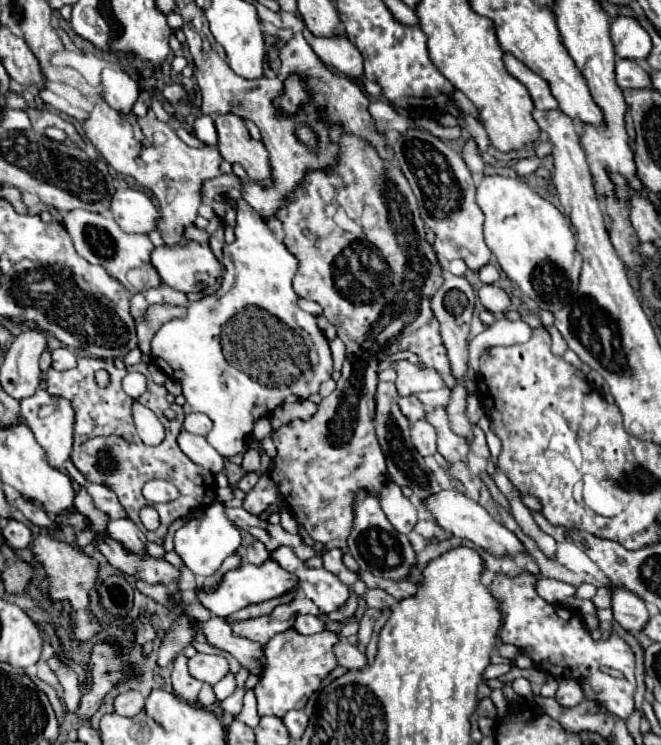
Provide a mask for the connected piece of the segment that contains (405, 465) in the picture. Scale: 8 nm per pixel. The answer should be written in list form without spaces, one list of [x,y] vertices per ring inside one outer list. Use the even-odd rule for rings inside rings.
[[[379,382],[377,386],[377,416],[375,416],[375,428],[377,428],[377,440],[383,448],[383,454],[387,458],[387,470],[391,480],[397,486],[409,486],[413,490],[413,494],[419,498],[419,502],[425,502],[431,494],[441,492],[443,488],[437,484],[437,480],[433,478],[429,466],[425,464],[423,456],[411,446],[409,440],[409,422],[407,418],[403,418],[399,406],[397,406],[397,390],[393,382]]]

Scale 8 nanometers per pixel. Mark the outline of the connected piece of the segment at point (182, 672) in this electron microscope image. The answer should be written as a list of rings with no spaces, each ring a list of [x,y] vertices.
[[[179,654],[175,658],[175,664],[173,664],[173,674],[171,674],[171,680],[173,680],[173,690],[175,694],[187,702],[187,704],[195,704],[197,702],[197,694],[201,690],[201,682],[195,680],[189,670],[187,670],[187,656]]]

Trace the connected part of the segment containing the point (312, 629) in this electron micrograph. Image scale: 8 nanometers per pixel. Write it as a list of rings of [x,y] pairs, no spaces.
[[[299,616],[293,624],[293,628],[299,634],[317,634],[321,630],[325,630],[325,624],[321,620],[321,616]]]

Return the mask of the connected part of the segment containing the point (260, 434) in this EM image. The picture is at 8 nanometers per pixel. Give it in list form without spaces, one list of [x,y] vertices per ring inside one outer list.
[[[267,417],[259,419],[254,425],[252,436],[259,440],[271,434],[271,423]]]

